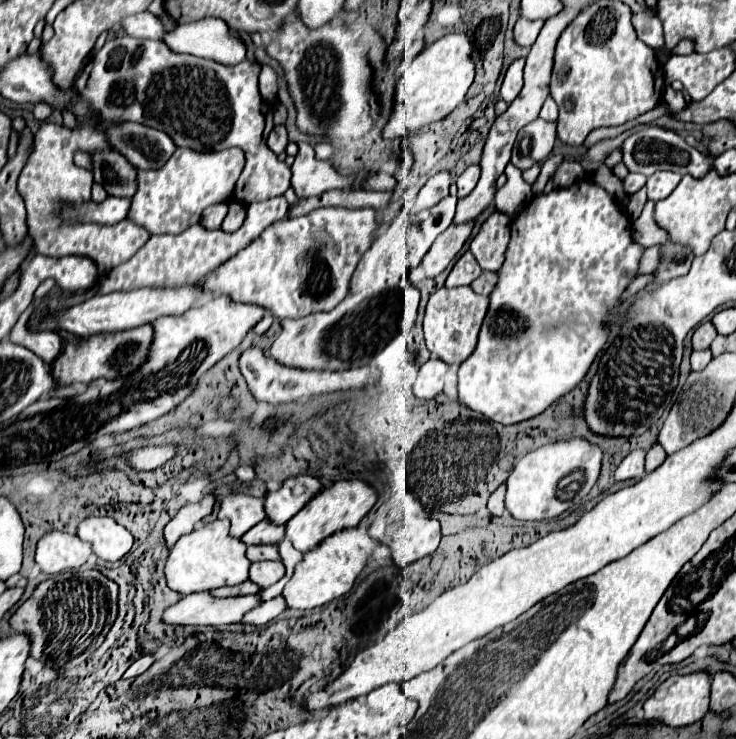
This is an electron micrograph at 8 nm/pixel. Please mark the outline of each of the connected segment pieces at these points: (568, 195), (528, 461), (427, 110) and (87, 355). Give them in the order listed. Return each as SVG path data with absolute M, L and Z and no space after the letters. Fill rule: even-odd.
M581 180L569 188L555 188L549 194L539 194L535 196L527 208L511 222L511 242L505 254L505 262L501 266L499 274L499 282L493 290L491 298L491 306L489 312L485 316L481 334L479 334L479 344L475 348L475 352L459 366L459 382L457 382L457 390L459 390L459 402L463 402L467 408L483 414L487 420L491 422L499 422L503 426L509 424L517 424L523 420L529 420L537 414L541 414L545 408L549 408L559 396L567 394L571 388L575 388L587 374L589 366L593 364L597 352L603 348L605 344L605 328L603 328L603 320L607 316L607 312L617 304L621 292L625 290L625 286L635 278L637 266L639 266L639 258L643 254L643 248L639 244L633 242L631 238L631 222L629 216L617 206L615 198L609 196L601 186L597 186L591 180Z
M571 438L565 442L555 442L555 444L547 444L537 448L535 452L529 452L527 456L523 456L513 472L507 478L507 494L505 494L505 510L515 518L515 520L551 520L561 516L565 510L569 510L571 506L579 504L583 496L589 494L591 486L595 484L595 480L599 478L599 470L601 470L601 458L603 452L597 446L591 446L589 442L585 442L583 438ZM573 470L583 470L585 474L585 482L581 486L581 490L575 494L573 500L569 502L559 502L555 496L557 490L557 482L571 474Z
M447 34L425 46L397 80L393 114L383 130L383 136L389 140L407 136L407 132L443 120L447 114L451 114L463 102L473 82L475 64L471 60L471 54L473 46L465 34Z
M148 323L145 326L99 336L99 338L111 338L111 340L95 340L95 336L75 336L75 334L65 332L65 330L57 330L57 334L65 342L65 348L63 348L63 354L57 356L49 364L49 368L51 368L51 376L53 376L55 386L61 388L61 386L69 386L75 382L89 384L89 382L99 380L99 378L117 380L117 378L125 378L125 376L133 374L149 356L154 331L152 324Z

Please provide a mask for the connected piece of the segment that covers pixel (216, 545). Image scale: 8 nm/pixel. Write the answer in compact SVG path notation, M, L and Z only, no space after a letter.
M215 520L211 524L205 524L203 528L181 536L171 548L165 562L167 586L181 596L193 592L209 592L221 586L237 586L247 580L247 572L251 566L251 562L245 558L245 550L247 546L241 540L229 536L227 520Z

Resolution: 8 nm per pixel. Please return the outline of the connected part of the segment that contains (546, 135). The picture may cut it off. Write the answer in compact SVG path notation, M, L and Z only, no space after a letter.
M533 120L519 132L515 146L513 146L513 156L511 164L517 166L521 172L531 168L533 164L545 160L553 148L553 142L557 138L557 124L547 122L547 120Z

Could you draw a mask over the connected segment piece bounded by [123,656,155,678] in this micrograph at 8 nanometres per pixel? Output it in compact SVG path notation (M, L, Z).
M141 656L139 660L135 660L135 662L127 668L127 672L123 674L123 678L135 678L135 676L143 674L153 662L155 662L155 656Z

